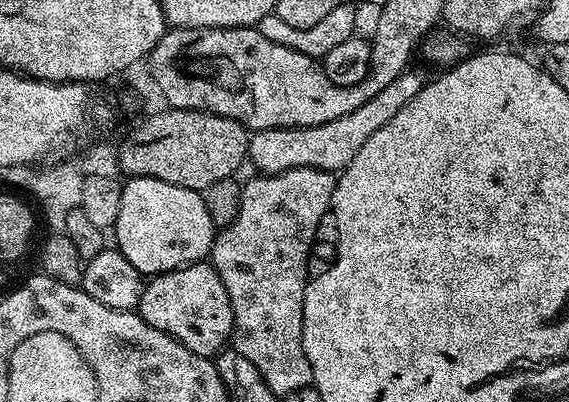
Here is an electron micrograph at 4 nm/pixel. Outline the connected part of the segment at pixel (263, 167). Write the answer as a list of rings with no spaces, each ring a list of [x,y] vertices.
[[[407,70],[400,78],[393,80],[380,94],[375,94],[369,102],[364,102],[352,114],[344,114],[344,118],[332,118],[332,122],[324,122],[320,126],[307,128],[260,128],[249,133],[246,142],[246,155],[249,163],[255,164],[257,171],[264,176],[275,176],[293,168],[315,168],[335,174],[341,173],[360,154],[364,142],[380,130],[380,126],[388,126],[416,94],[420,94],[424,77],[415,70]]]

